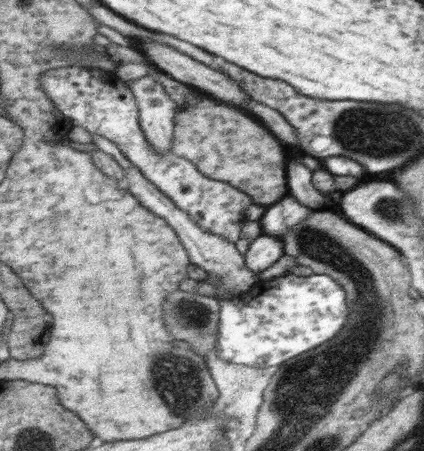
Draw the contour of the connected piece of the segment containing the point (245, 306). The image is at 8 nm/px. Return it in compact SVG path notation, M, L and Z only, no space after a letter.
M291 273L283 274L277 279L265 281L263 290L255 297L246 294L227 300L217 299L219 303L219 318L215 328L215 356L224 363L246 365L251 367L271 367L287 362L297 357L303 351L315 349L325 341L333 339L343 325L346 325L347 306L345 306L344 290L329 277L302 277Z

